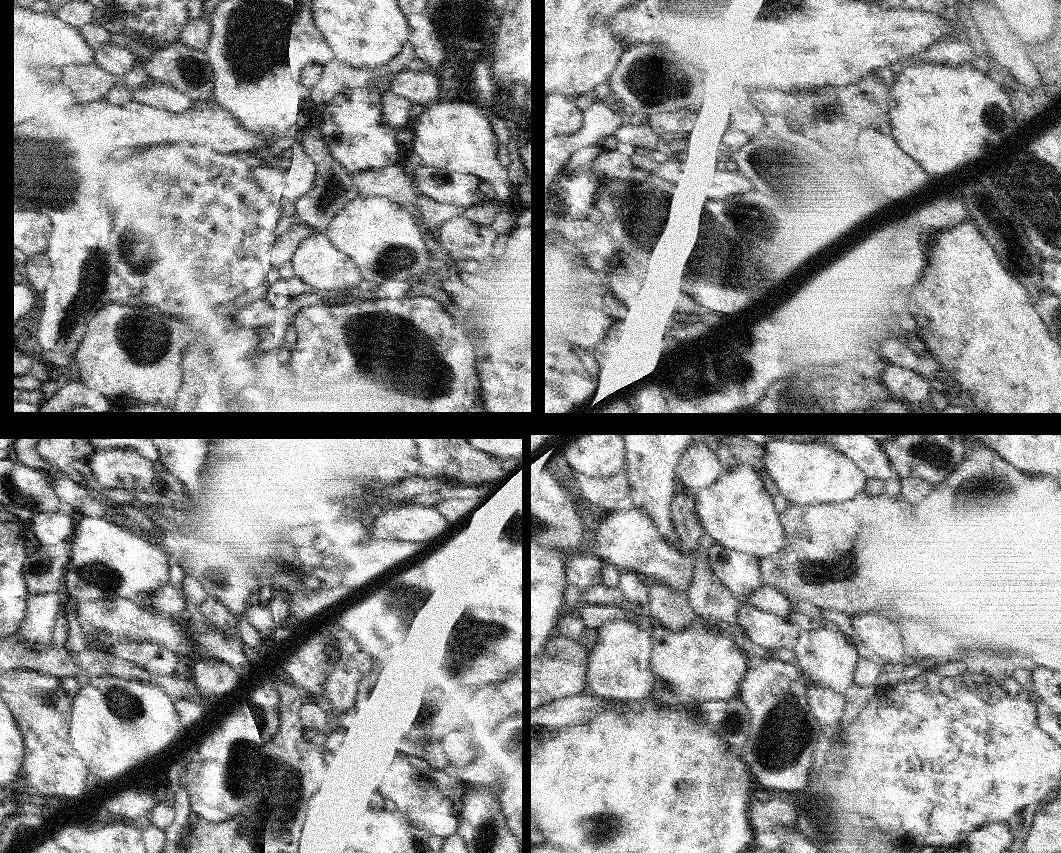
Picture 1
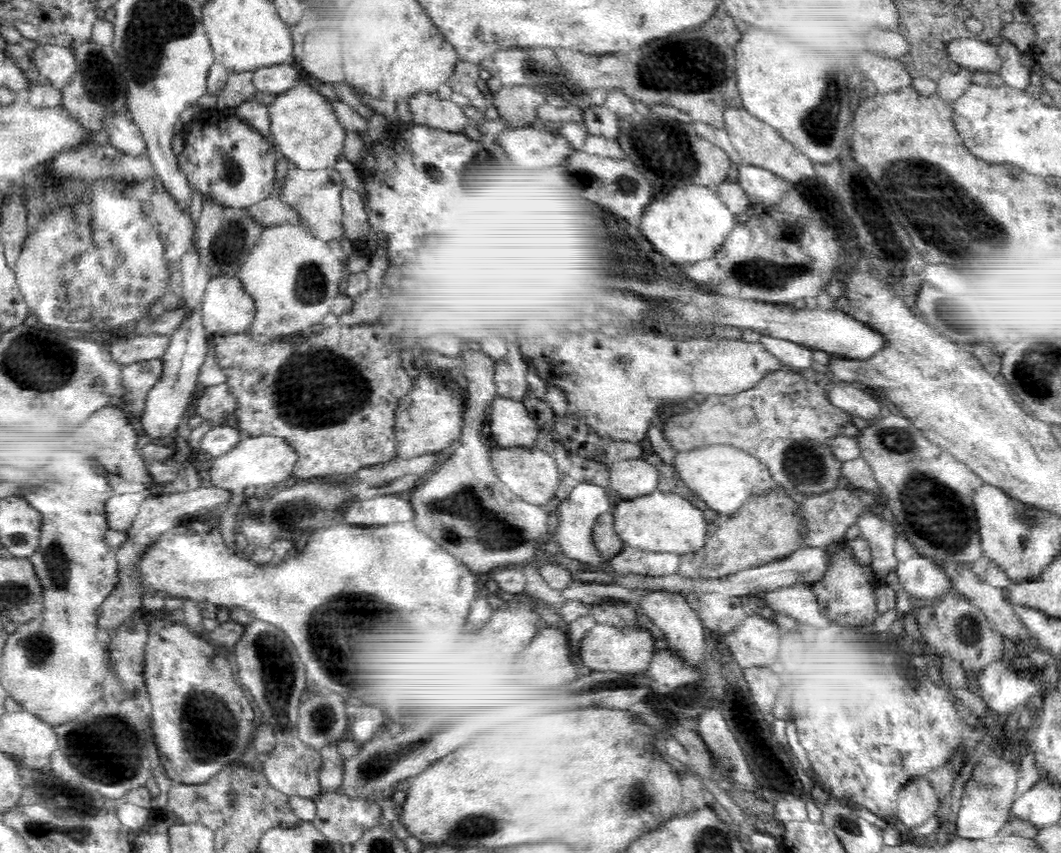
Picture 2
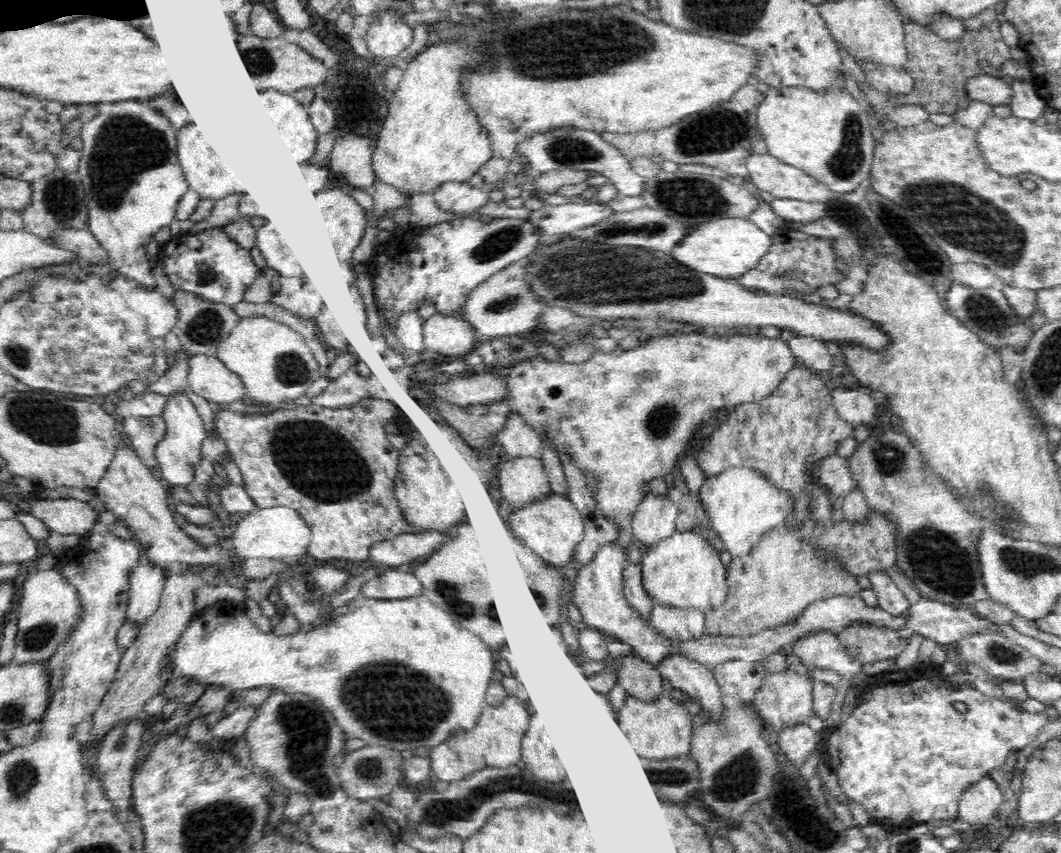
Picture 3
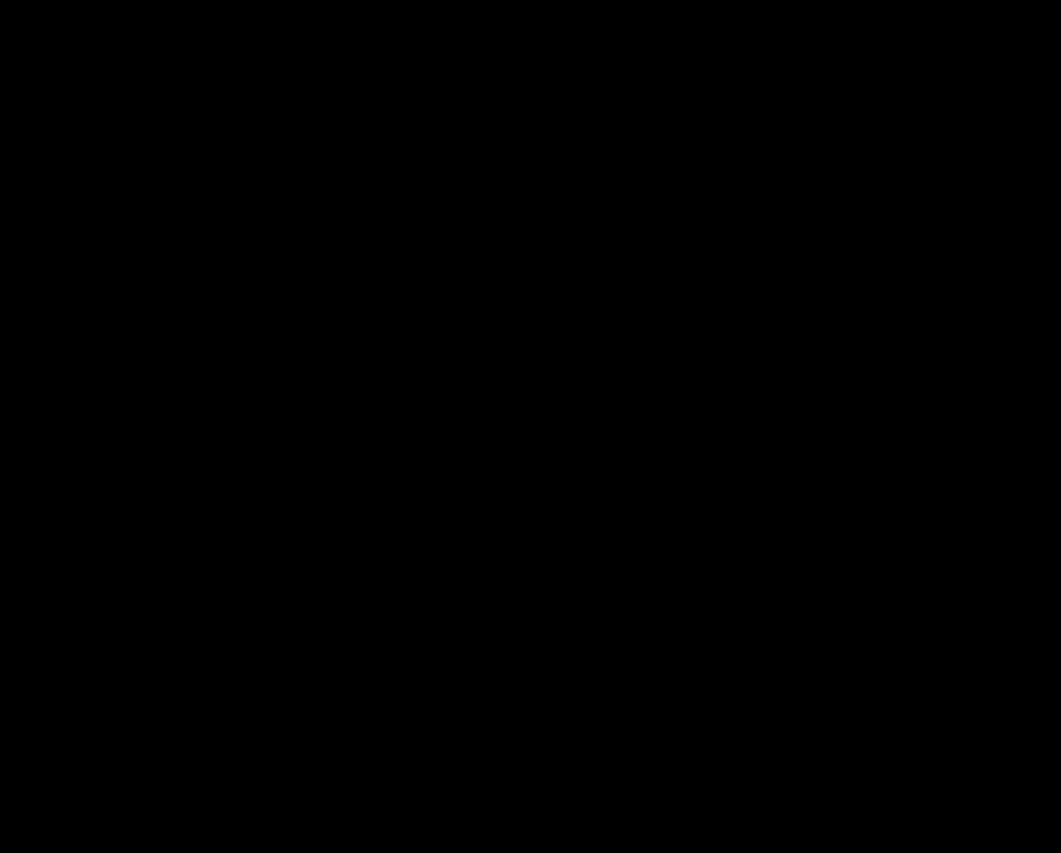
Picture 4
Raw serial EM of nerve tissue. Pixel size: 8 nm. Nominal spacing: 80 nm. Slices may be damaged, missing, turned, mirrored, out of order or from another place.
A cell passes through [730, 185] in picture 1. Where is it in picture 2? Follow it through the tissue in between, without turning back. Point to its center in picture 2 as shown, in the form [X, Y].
[529, 148]

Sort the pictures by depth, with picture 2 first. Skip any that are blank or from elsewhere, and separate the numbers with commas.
2, 3, 1

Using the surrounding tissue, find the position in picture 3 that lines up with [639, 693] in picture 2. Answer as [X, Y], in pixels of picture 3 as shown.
[678, 786]

